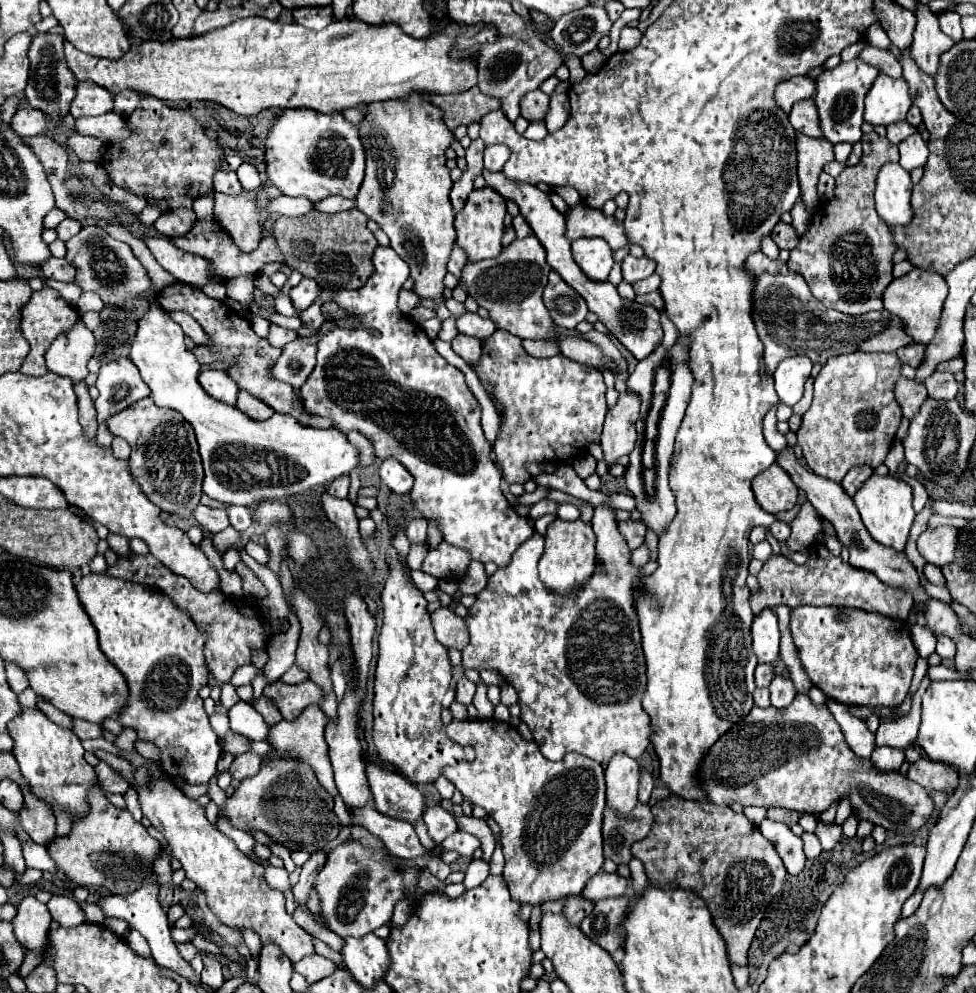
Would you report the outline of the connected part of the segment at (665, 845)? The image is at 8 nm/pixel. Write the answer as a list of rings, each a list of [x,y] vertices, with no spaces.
[[[670,795],[652,805],[652,815],[654,825],[644,839],[632,845],[632,855],[644,863],[646,875],[652,883],[662,887],[694,889],[706,901],[716,929],[726,941],[730,963],[746,965],[746,953],[764,917],[764,911],[772,897],[782,889],[788,875],[774,845],[764,839],[760,829],[754,827],[744,815],[738,815],[730,811],[730,807],[720,807],[710,801],[688,801],[678,795]]]

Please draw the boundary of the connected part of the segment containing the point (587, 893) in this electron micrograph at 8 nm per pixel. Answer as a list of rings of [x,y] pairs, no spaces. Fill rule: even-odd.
[[[596,873],[596,877],[592,877],[592,881],[588,881],[588,885],[584,887],[582,897],[598,903],[600,899],[608,899],[608,897],[622,897],[626,891],[626,879],[620,877],[618,873]]]

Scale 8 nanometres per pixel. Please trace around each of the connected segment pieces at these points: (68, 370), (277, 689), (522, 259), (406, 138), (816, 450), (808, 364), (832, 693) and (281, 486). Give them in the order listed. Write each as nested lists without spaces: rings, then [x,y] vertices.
[[[78,319],[70,331],[64,331],[54,339],[46,353],[46,365],[54,373],[70,377],[74,383],[82,381],[88,375],[86,363],[94,355],[94,347],[96,341],[92,331]]]
[[[310,679],[298,685],[286,685],[282,681],[276,681],[274,685],[264,687],[264,697],[276,703],[286,721],[294,721],[304,707],[322,701],[322,691]]]
[[[530,235],[530,237],[524,237],[524,239],[512,241],[508,247],[504,247],[504,251],[496,259],[466,263],[466,267],[462,271],[462,281],[466,285],[468,295],[474,297],[478,301],[478,305],[482,305],[490,311],[490,319],[494,321],[494,325],[498,329],[510,331],[512,335],[518,335],[522,339],[548,339],[548,337],[562,339],[554,333],[554,323],[548,315],[548,309],[542,303],[542,291],[548,283],[548,273],[550,273],[550,265],[546,261],[546,251],[540,245],[540,241],[536,241],[536,237]]]
[[[412,95],[408,99],[388,99],[382,103],[366,105],[366,119],[360,123],[360,137],[366,149],[366,177],[358,191],[358,209],[374,219],[378,227],[388,235],[390,247],[408,263],[410,277],[414,281],[412,291],[424,301],[434,301],[434,311],[440,321],[450,317],[444,297],[444,275],[446,263],[450,259],[456,229],[454,229],[454,209],[450,205],[448,193],[452,187],[450,171],[446,167],[444,151],[454,141],[452,131],[442,121],[442,111],[426,99],[428,95]]]
[[[850,353],[826,361],[814,379],[814,401],[802,417],[798,429],[798,445],[802,447],[806,465],[820,477],[840,483],[844,475],[856,465],[872,465],[874,469],[884,463],[892,445],[894,433],[900,425],[902,411],[894,399],[894,383],[900,377],[900,361],[896,353]]]
[[[796,355],[780,361],[780,365],[774,371],[774,381],[776,381],[776,393],[782,403],[794,405],[802,399],[804,383],[810,377],[812,371],[812,361],[808,357]]]
[[[804,605],[792,609],[790,629],[808,677],[826,697],[856,707],[898,707],[906,699],[918,659],[908,621],[858,609]]]
[[[156,303],[138,319],[130,359],[140,369],[158,407],[176,409],[196,431],[204,463],[204,493],[222,503],[254,505],[262,499],[280,499],[304,493],[314,485],[328,485],[358,465],[358,451],[338,429],[300,425],[290,415],[274,413],[266,421],[252,421],[236,407],[212,399],[198,383],[200,363],[184,343],[184,331]]]

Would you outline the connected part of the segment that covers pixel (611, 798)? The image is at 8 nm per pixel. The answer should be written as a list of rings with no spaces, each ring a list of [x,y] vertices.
[[[614,753],[606,767],[606,805],[618,813],[628,813],[636,805],[638,797],[640,765],[626,753]]]

